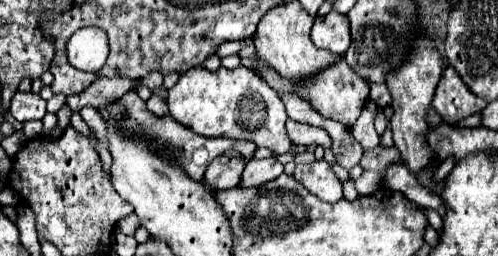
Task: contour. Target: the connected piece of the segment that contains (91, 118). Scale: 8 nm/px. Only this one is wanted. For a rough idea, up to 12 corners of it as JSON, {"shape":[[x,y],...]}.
{"shape":[[84,107],[79,114],[97,139],[108,147],[105,123],[98,111]]}

